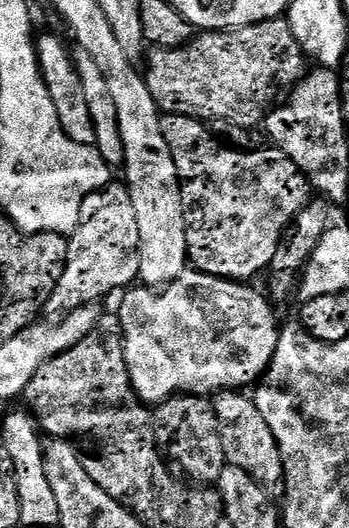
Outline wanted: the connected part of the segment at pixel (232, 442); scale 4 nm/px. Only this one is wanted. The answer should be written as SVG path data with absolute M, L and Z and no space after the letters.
M224 391L214 398L221 443L225 447L228 466L240 468L263 489L273 491L283 485L281 451L277 447L277 439L273 439L273 431L269 431L269 423L265 423L265 415L257 411L254 400L245 394L243 391Z

